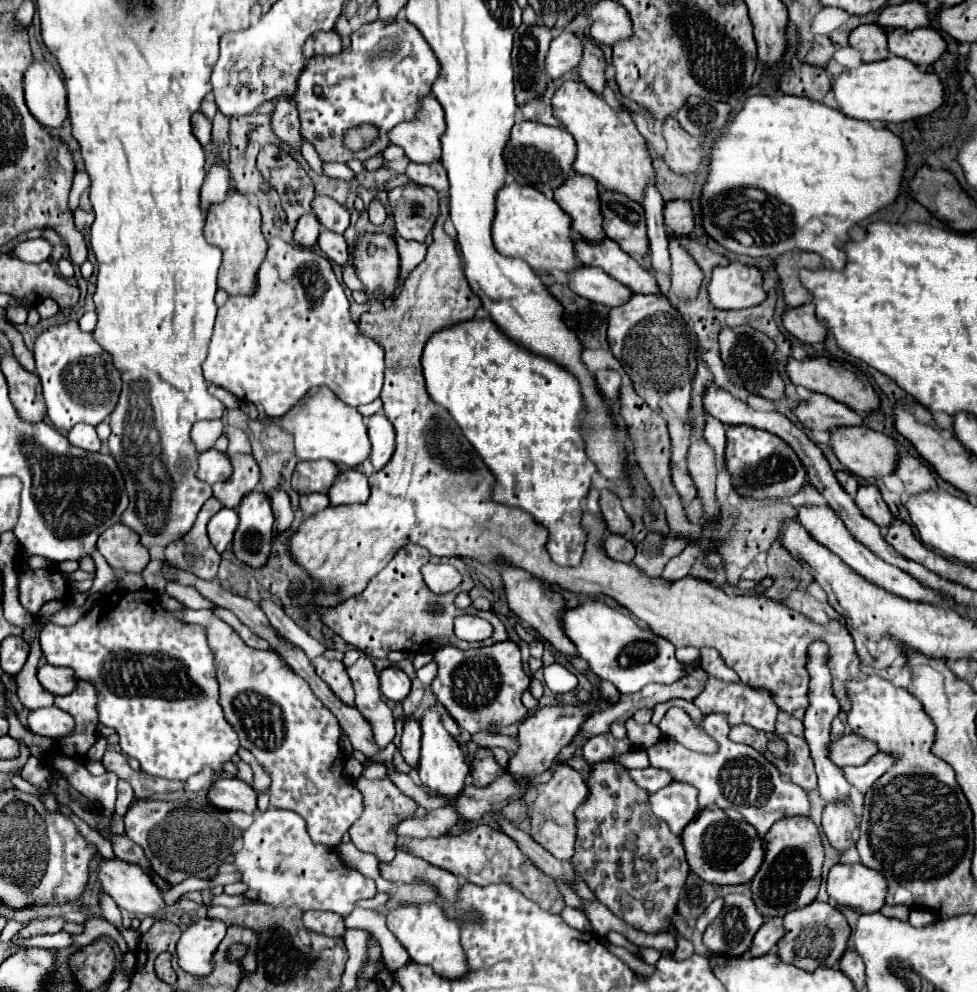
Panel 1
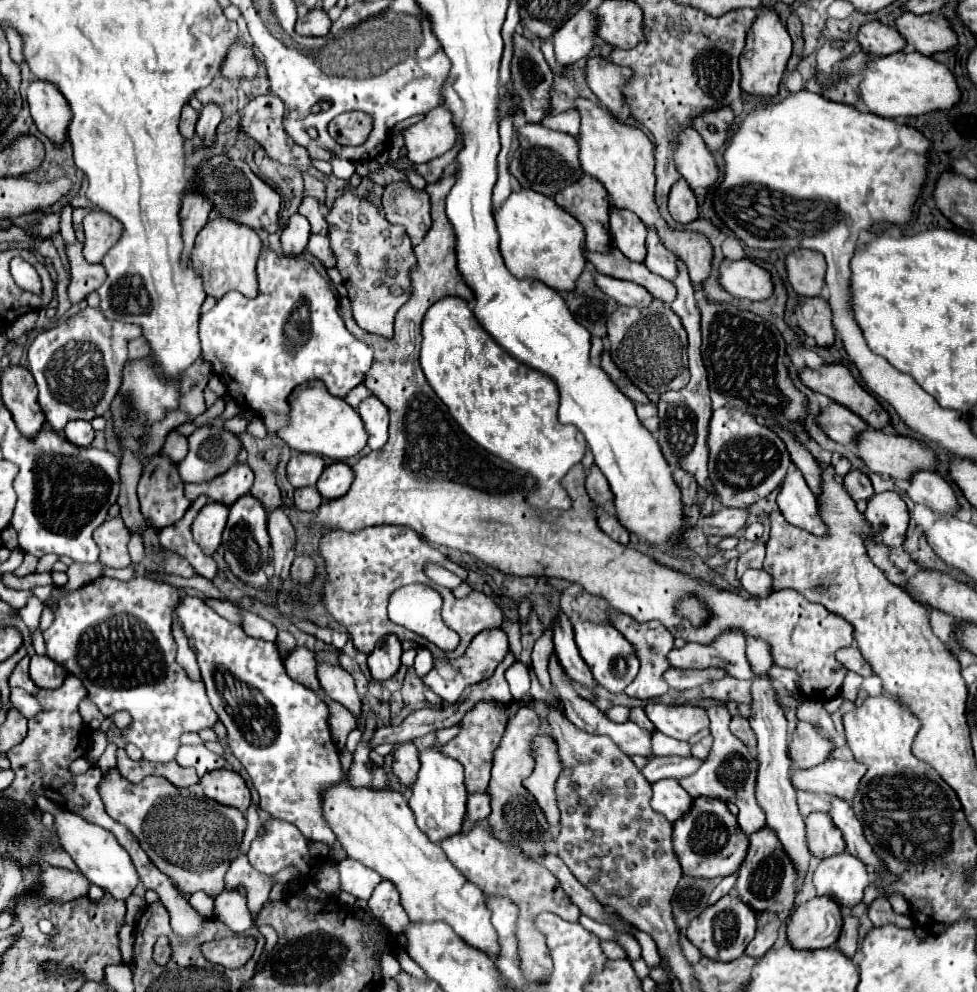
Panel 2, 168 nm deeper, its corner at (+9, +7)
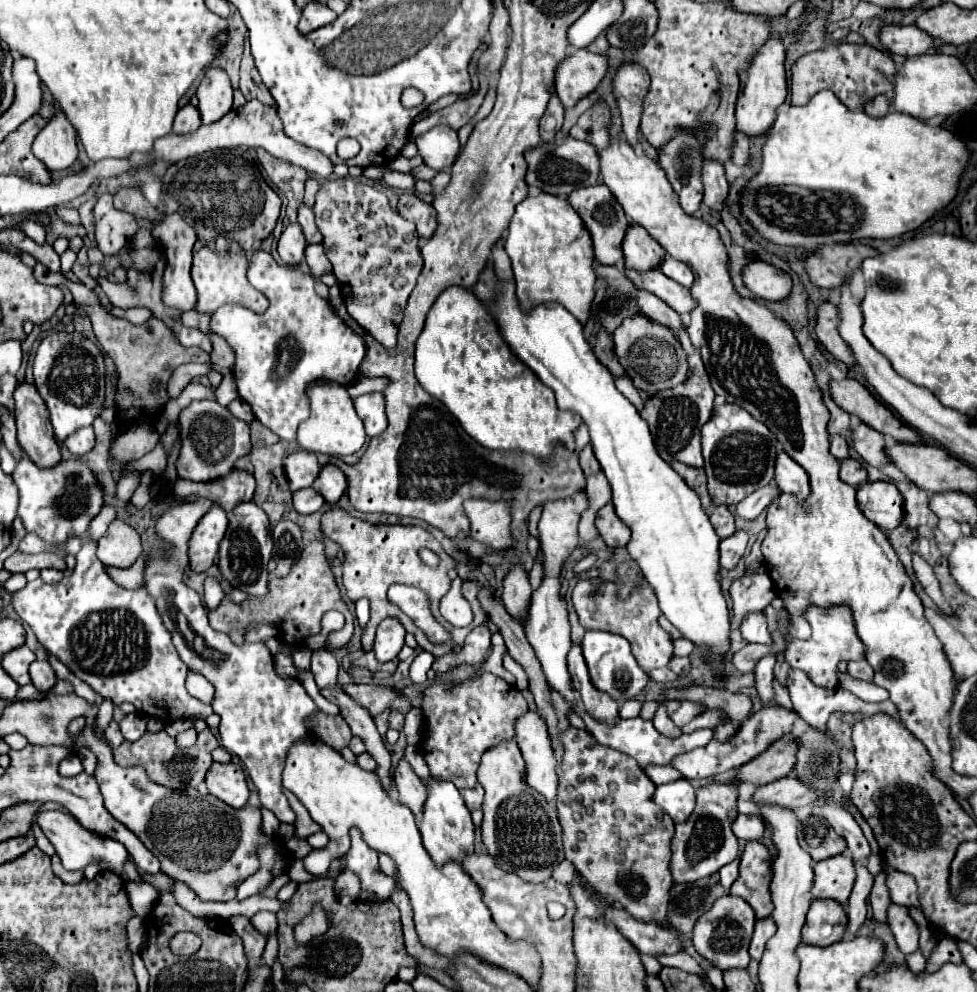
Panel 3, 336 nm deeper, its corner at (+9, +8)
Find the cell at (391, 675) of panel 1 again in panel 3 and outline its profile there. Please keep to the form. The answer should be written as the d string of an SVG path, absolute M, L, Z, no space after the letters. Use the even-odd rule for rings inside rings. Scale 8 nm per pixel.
M386 618L380 622L376 630L376 642L374 642L374 654L378 662L390 662L394 660L402 646L404 646L404 628L396 618Z

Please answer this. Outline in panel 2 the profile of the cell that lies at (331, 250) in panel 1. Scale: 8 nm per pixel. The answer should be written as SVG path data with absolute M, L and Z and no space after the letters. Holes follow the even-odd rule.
M312 235L306 249L308 249L326 269L330 269L330 267L336 265L334 253L330 251L330 241L328 241L326 235Z

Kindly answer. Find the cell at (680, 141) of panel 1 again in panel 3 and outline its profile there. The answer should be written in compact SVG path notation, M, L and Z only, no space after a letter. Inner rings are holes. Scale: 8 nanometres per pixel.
M704 160L702 184L704 184L704 204L710 208L718 208L720 202L724 202L724 198L728 196L728 180L724 174L724 166L716 160Z

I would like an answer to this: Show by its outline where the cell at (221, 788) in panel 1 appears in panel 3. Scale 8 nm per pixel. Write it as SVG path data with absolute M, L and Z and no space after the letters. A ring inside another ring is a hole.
M212 764L206 774L208 792L232 808L242 808L248 802L250 790L246 786L244 770L238 764Z

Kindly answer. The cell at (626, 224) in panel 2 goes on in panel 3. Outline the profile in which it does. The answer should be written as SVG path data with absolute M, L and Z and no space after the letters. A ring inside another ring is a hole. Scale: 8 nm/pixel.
M638 224L628 226L628 232L626 232L624 240L622 240L622 250L624 250L626 268L634 268L634 270L658 268L658 264L660 264L660 260L664 258L664 252L666 252Z

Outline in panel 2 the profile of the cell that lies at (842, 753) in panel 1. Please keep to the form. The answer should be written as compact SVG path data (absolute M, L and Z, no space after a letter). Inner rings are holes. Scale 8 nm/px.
M798 721L792 733L792 741L788 745L788 755L796 769L810 769L826 761L832 749L834 749L834 743L830 739L820 737L810 723Z

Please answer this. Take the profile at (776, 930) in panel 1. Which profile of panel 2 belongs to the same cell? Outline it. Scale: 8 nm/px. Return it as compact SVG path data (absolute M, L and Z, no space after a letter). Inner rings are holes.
M760 913L758 915L758 929L756 929L756 937L750 941L750 945L746 947L746 955L750 957L762 957L764 953L770 951L770 947L774 945L778 931L780 931L782 919L778 915L772 913Z

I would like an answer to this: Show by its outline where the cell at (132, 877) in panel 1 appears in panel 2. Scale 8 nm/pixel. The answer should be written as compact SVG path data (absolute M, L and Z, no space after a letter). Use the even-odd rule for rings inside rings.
M44 796L36 797L35 803L38 809L54 815L54 827L56 827L56 835L58 835L62 849L72 857L72 861L76 863L80 873L90 883L102 887L104 891L110 891L116 899L126 899L128 895L132 895L132 891L140 879L134 871L134 863L132 863L130 855L124 851L122 845L118 845L114 835L110 835L108 831L102 831L102 827L88 823L80 815L64 809Z

